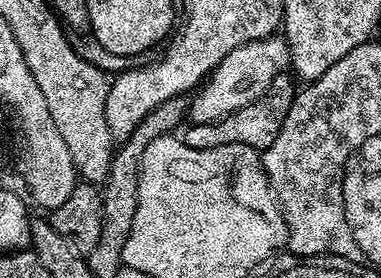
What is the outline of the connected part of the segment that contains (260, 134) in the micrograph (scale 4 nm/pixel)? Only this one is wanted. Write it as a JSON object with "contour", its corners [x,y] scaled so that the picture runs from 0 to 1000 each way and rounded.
{"contour":[[[748,263],[719,277],[719,291],[709,291],[709,320],[698,320],[698,335],[677,349],[677,363],[604,406],[604,421],[577,428],[570,442],[504,442],[486,453],[480,460],[486,471],[478,471],[483,514],[499,522],[499,536],[522,543],[562,536],[572,522],[622,514],[625,522],[656,522],[667,540],[690,550],[709,522],[719,522],[719,493],[730,493],[740,464],[751,435],[751,406],[761,406],[761,378],[772,363],[780,324],[780,288],[764,266]]]}

